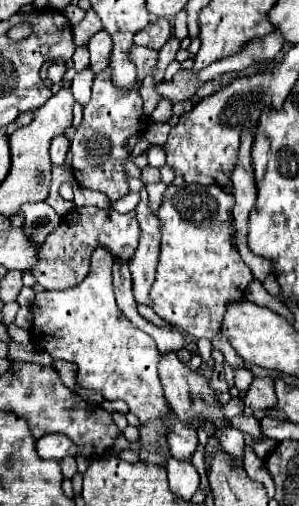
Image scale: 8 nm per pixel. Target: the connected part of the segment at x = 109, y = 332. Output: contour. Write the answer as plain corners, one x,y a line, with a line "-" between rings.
98,246
92,254
92,266
88,276
72,288
66,290
56,290
56,292
40,292
36,294
36,300
32,304
32,314
34,314
34,322
32,322
32,338
34,342
48,352
52,358
62,358
62,360
72,360
78,364
78,384
82,388
92,388
102,392
102,396
106,400
124,400
130,408
132,414
136,414
136,418
140,420
140,424
150,424
152,420
160,420
164,424
164,438
168,440
170,452
174,458
178,460
186,460
190,458
196,448
198,448
198,436
196,430
178,420
178,416
174,414
174,410
170,410
170,404
166,402
164,394
162,394
162,384
158,378
158,348
156,342
142,332
140,328
136,328
116,306
114,300
114,290
112,290
112,264
114,264
114,256
110,254
108,248

